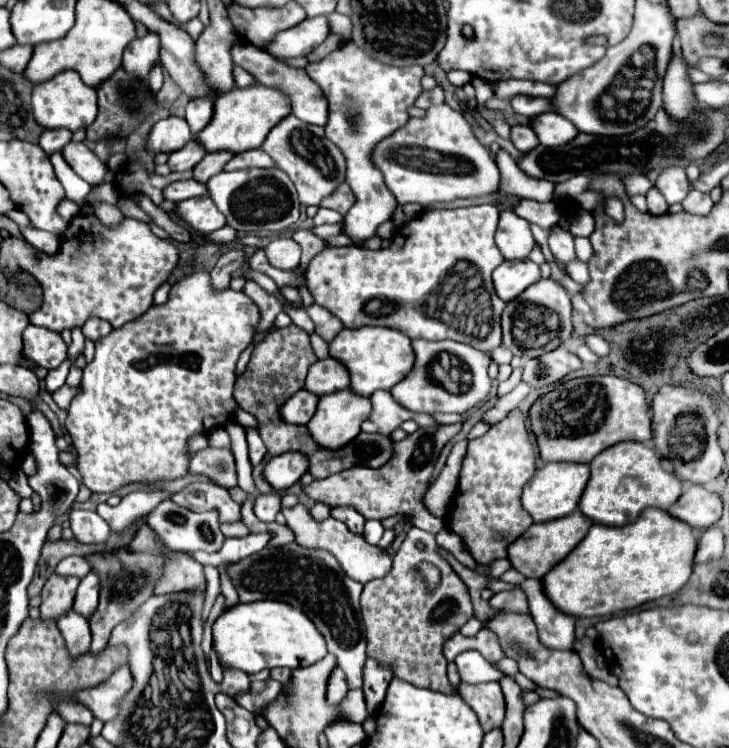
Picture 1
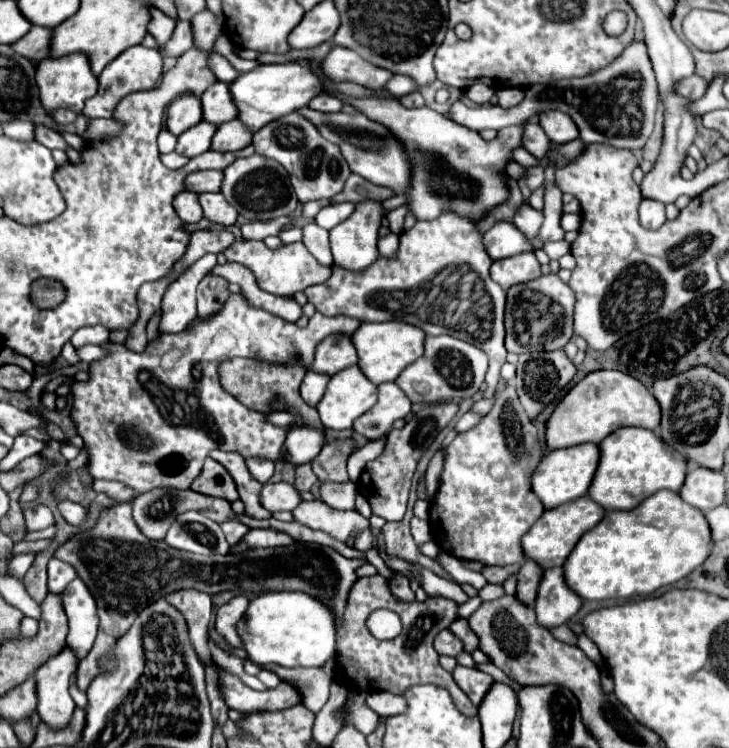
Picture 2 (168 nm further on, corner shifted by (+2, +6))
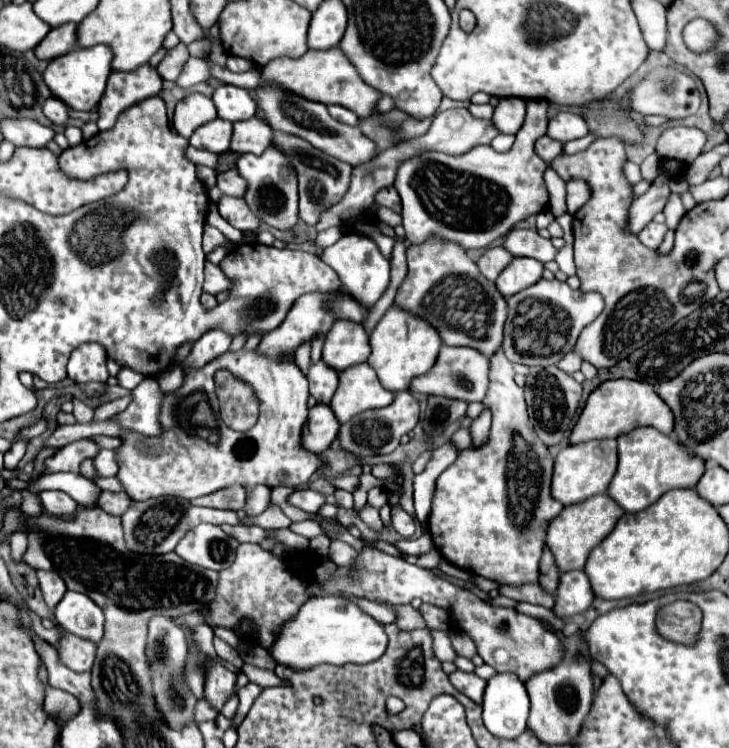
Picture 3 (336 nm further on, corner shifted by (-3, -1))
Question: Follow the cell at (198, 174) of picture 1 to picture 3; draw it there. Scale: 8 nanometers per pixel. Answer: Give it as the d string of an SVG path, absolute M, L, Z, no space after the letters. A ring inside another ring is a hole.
M254 116L250 120L234 122L234 136L232 136L230 150L236 154L252 152L252 154L260 156L270 146L272 138L274 138L274 134L272 134L270 124Z

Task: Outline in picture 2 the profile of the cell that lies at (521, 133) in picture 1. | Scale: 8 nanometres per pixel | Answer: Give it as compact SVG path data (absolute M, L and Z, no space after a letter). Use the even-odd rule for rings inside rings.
M525 123L523 125L523 147L537 159L541 159L541 155L545 155L545 151L549 149L549 137L541 131L541 127L537 123Z

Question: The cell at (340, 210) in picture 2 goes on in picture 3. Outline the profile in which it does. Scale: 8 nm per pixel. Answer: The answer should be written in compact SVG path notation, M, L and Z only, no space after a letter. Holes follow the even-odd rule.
M328 228L328 230L324 230L324 232L320 232L320 234L316 236L314 244L320 246L320 248L328 248L328 246L332 246L342 234L344 234L342 228Z

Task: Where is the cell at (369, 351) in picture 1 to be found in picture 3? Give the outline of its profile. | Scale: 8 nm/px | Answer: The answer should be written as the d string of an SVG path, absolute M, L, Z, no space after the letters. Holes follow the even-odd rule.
M390 306L382 316L382 320L372 330L370 346L372 346L372 354L368 358L368 364L376 370L378 380L386 390L400 392L400 390L408 390L410 382L416 376L426 374L434 366L442 340L436 328L430 326L426 320L398 306Z

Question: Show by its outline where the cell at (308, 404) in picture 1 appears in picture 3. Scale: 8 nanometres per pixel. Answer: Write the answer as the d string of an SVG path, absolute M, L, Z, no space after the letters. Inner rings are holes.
M318 360L308 370L308 384L310 394L316 398L316 402L330 404L338 386L338 372L332 370L324 360Z

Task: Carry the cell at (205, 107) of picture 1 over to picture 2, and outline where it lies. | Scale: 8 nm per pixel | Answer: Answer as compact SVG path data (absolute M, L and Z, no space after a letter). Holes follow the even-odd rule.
M217 81L201 95L201 107L203 121L213 123L217 127L237 117L237 107L233 107L233 99L229 99L229 85L221 81Z

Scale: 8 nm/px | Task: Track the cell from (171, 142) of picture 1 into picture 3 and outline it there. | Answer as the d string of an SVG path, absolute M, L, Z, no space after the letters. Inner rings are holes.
M192 92L176 104L174 128L180 136L190 138L198 126L214 120L216 116L218 114L216 114L216 106L214 106L212 98L198 94L198 92Z

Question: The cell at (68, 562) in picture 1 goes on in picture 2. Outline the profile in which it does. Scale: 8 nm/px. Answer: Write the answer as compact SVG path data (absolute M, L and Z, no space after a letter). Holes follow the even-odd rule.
M61 559L49 561L49 591L61 593L73 579L77 577L77 569Z

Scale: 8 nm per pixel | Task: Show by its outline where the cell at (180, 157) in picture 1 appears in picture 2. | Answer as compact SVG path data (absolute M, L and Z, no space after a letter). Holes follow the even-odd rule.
M205 121L193 125L189 131L179 135L175 153L185 155L189 159L205 153L209 149L209 145L211 145L211 137L213 137L215 131L217 131L217 127L213 127L211 123L205 123Z

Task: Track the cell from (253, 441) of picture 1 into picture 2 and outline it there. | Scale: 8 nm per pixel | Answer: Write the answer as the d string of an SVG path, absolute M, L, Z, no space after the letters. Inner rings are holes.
M255 457L255 459L247 459L247 467L251 471L251 475L259 481L259 483L267 483L273 475L273 463L269 459L261 459L261 457Z

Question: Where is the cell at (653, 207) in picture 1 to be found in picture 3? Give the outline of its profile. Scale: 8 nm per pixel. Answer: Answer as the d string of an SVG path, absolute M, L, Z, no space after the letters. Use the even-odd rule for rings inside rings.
M650 222L640 234L638 234L638 240L646 246L646 248L650 248L650 250L656 250L658 246L660 246L660 242L662 242L662 238L664 238L664 234L666 234L666 224L656 224L656 222Z

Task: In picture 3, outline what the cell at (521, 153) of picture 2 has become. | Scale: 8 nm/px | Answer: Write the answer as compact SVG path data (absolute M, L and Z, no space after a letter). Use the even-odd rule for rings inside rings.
M548 168L546 174L544 174L544 180L546 180L546 186L548 186L548 192L550 192L550 212L554 214L554 218L560 218L562 214L566 214L566 184L562 178L558 178L558 174Z

